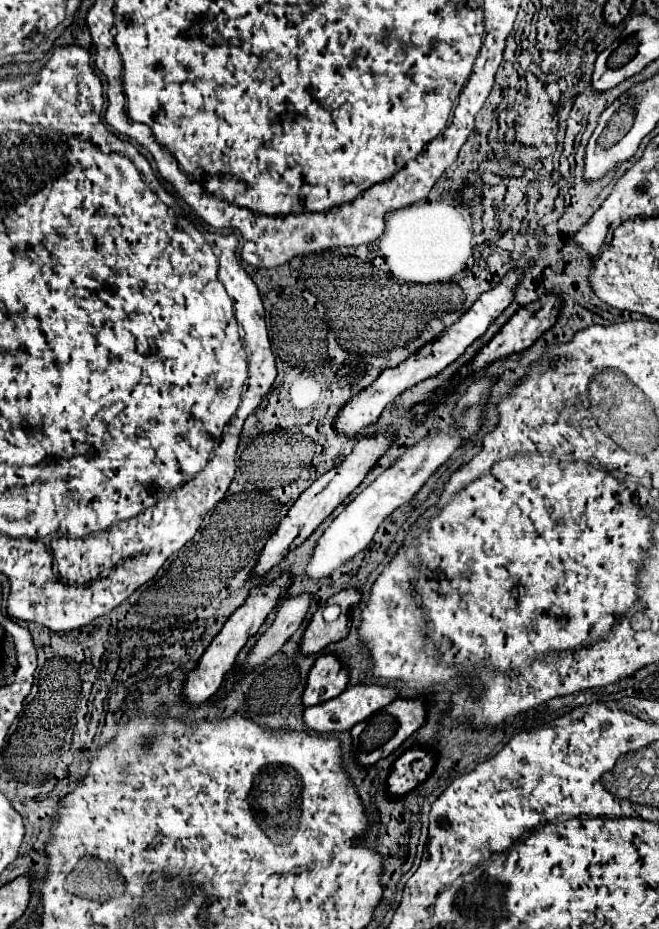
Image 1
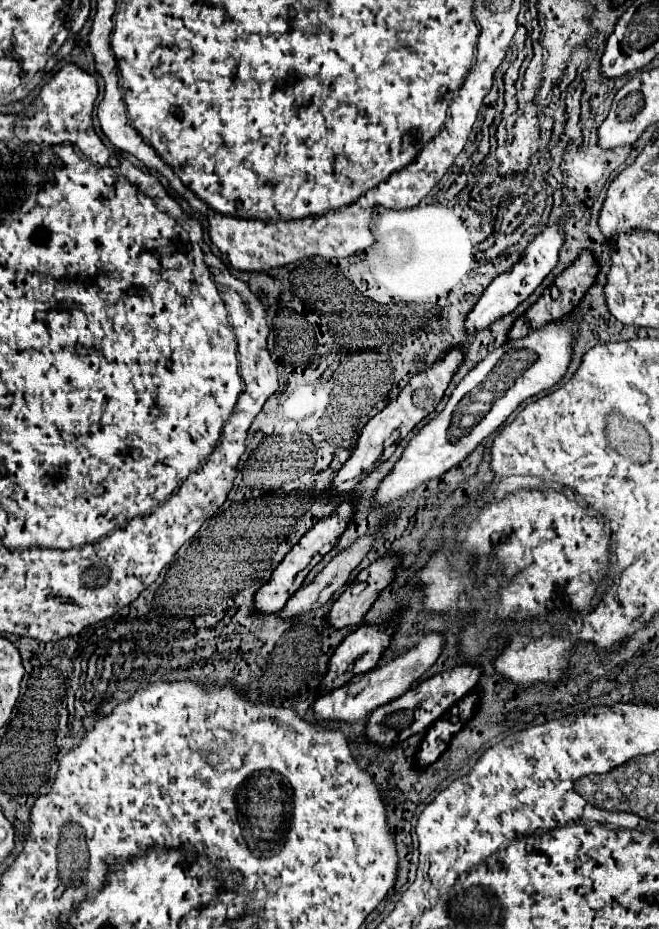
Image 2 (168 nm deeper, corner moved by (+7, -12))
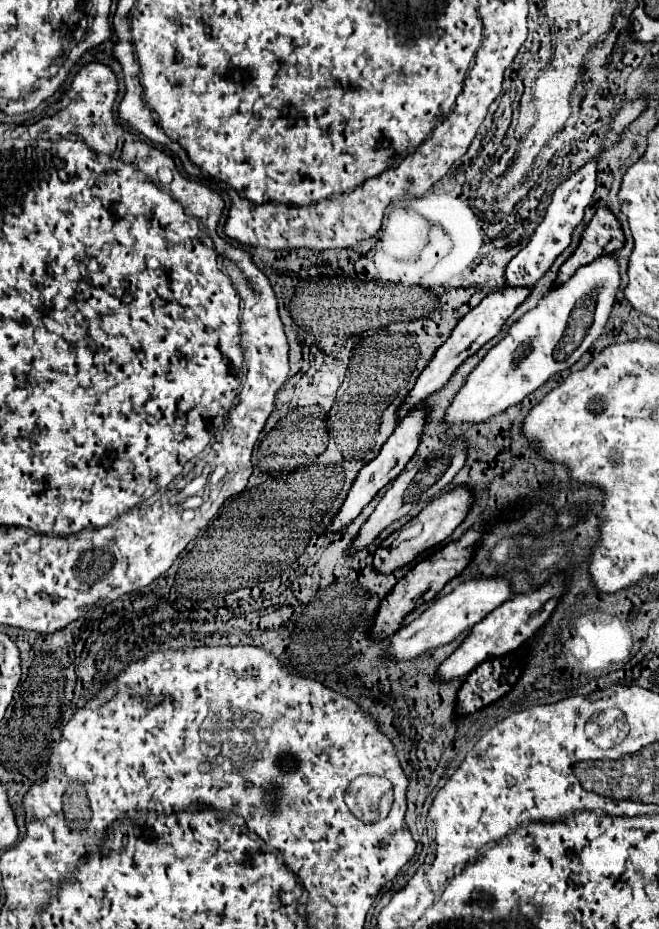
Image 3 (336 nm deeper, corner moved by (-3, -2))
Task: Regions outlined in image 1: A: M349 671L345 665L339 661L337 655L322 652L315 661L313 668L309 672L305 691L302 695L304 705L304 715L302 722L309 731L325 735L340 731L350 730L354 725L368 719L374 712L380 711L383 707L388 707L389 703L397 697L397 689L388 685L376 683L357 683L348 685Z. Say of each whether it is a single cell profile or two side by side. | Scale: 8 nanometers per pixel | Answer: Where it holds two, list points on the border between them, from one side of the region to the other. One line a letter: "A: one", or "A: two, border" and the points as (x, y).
A: two, border (347, 686), (339, 694), (304, 708)

